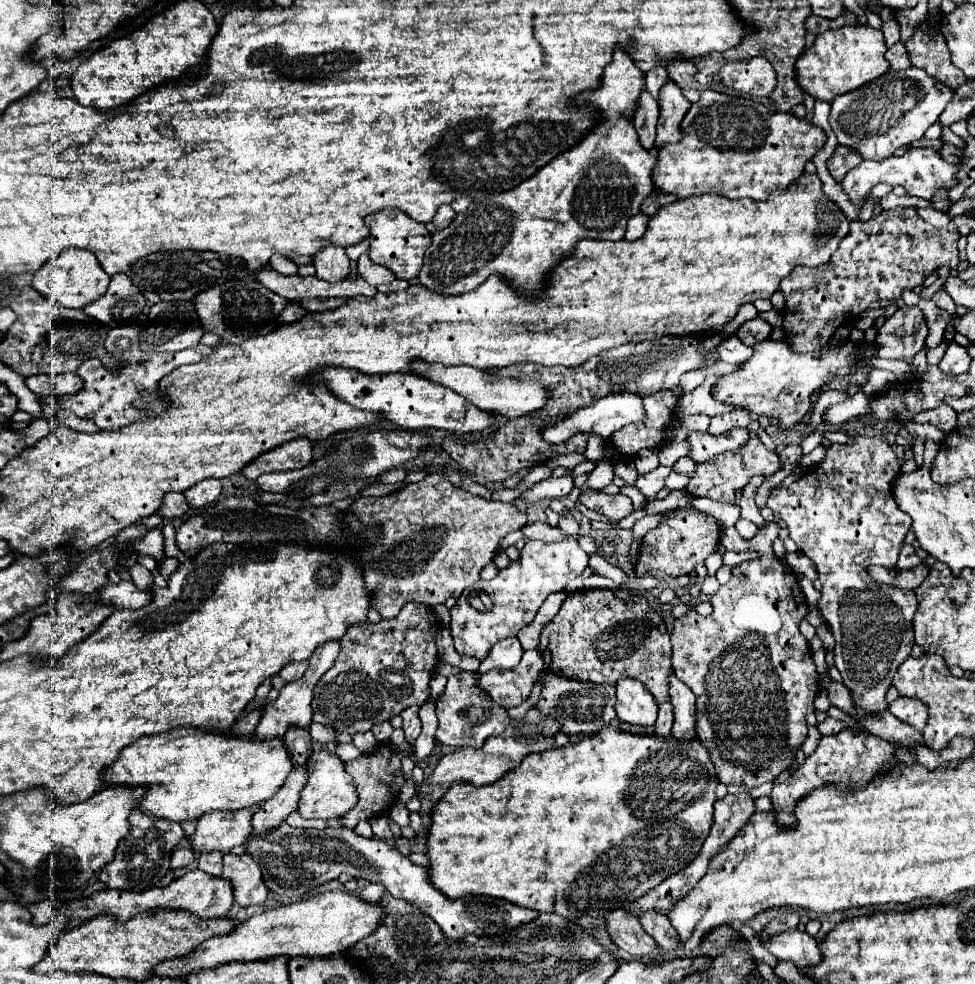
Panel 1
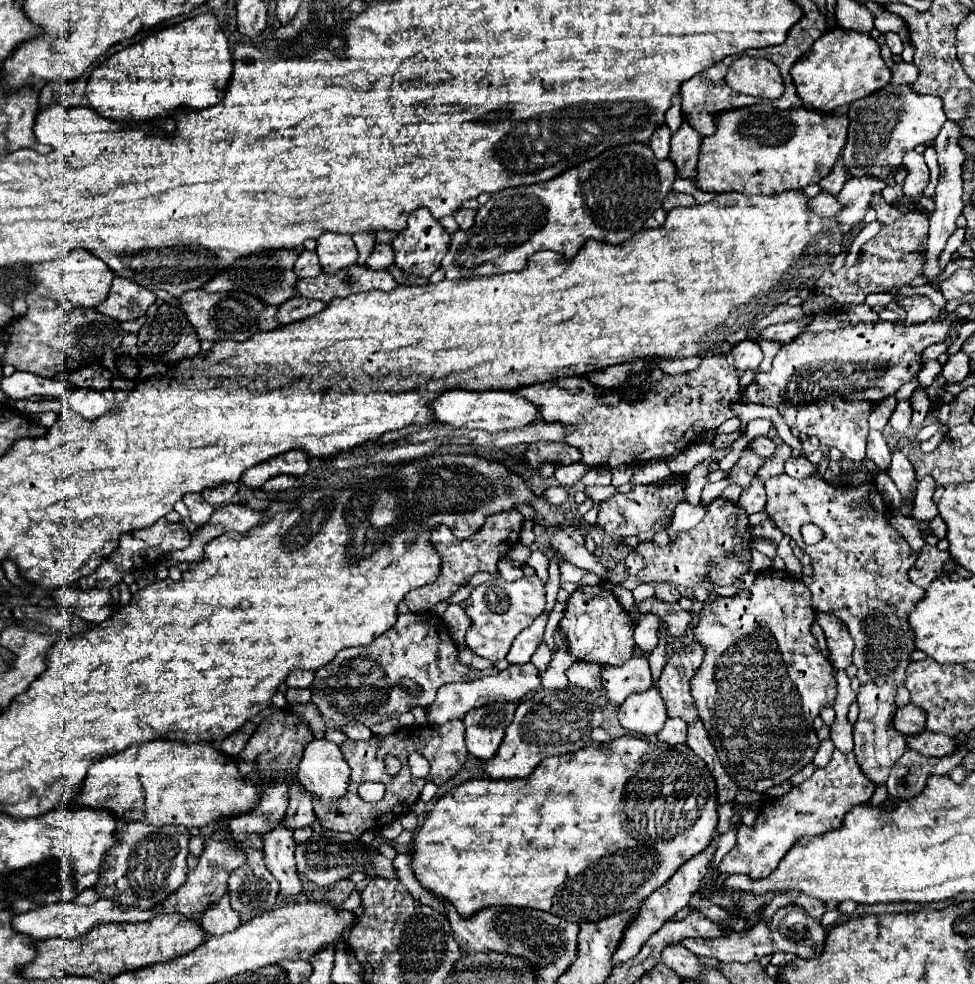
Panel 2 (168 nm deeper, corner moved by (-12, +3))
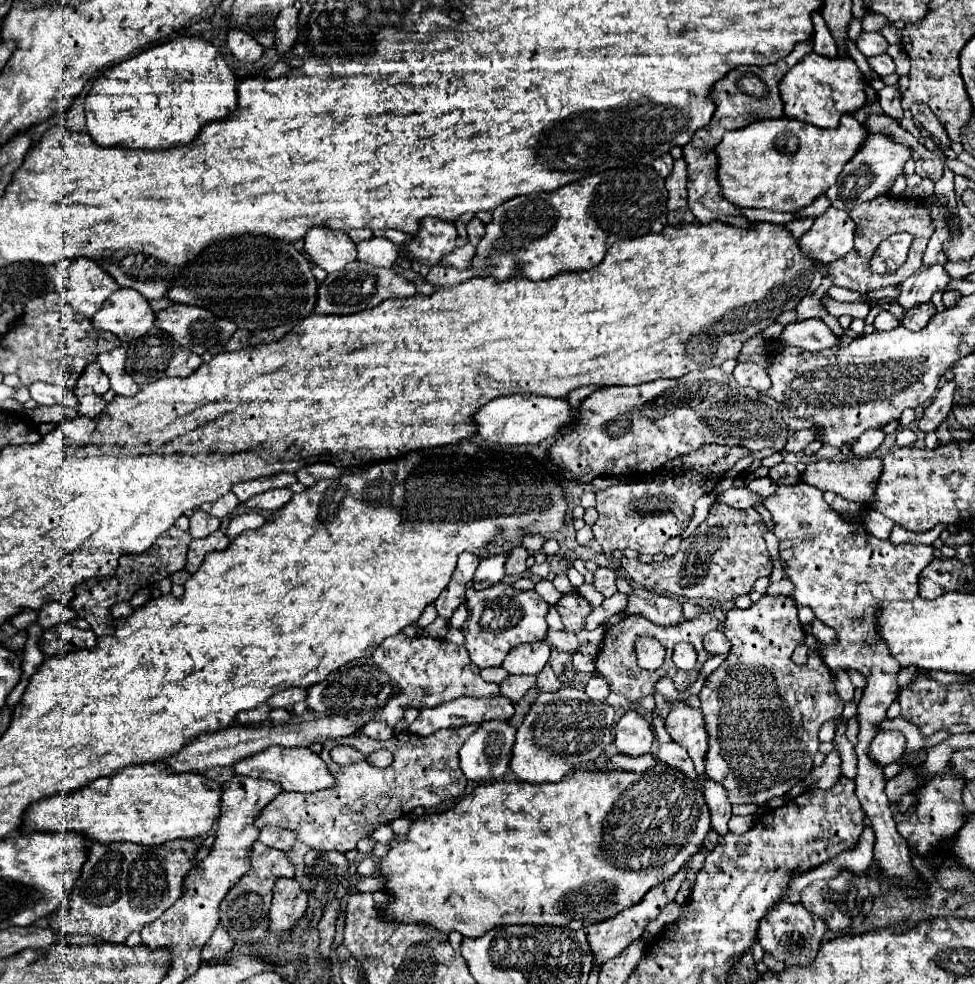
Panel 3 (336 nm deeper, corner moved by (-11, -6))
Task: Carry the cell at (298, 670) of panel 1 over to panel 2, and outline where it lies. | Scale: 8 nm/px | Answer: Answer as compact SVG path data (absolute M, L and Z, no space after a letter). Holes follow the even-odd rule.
M305 670L291 672L289 678L285 680L287 688L309 688L311 682L313 682L313 672L305 672Z

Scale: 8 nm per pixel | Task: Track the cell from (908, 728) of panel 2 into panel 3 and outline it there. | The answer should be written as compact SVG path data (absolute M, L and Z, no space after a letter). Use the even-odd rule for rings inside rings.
M880 731L870 745L870 757L880 765L898 761L898 757L904 751L906 751L906 737L900 731Z

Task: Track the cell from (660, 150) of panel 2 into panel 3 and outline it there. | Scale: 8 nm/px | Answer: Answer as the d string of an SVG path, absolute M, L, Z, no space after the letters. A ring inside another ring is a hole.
M662 153L660 157L656 157L654 159L654 163L652 163L652 167L662 175L662 177L668 177L670 175L670 171L672 171L672 155L670 153Z

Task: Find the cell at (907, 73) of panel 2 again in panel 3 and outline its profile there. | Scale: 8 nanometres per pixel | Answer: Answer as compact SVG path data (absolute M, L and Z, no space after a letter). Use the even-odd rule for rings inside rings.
M894 85L894 87L884 87L882 91L878 91L878 101L880 101L880 105L882 105L882 109L888 113L888 115L892 115L894 119L902 119L902 115L904 115L904 109L902 109L902 105L900 105L900 87L898 85Z

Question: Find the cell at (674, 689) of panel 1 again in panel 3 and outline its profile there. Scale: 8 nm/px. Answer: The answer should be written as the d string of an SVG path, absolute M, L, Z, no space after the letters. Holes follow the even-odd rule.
M700 777L700 781L702 781L704 797L706 797L706 803L710 809L712 829L720 835L726 835L728 833L728 819L732 817L728 793L718 781L708 781L708 777Z

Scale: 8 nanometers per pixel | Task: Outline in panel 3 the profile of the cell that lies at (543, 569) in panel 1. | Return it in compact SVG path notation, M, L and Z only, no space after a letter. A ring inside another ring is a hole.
M468 589L466 591L466 607L468 607L468 619L462 627L462 633L466 637L464 647L470 653L470 659L480 669L484 667L500 667L508 651L520 643L540 641L544 639L548 625L544 621L544 615L548 611L548 603L536 593L536 591L518 591L514 597L504 595L496 599L486 597L486 589Z

